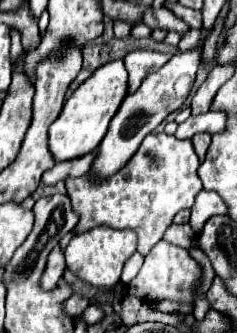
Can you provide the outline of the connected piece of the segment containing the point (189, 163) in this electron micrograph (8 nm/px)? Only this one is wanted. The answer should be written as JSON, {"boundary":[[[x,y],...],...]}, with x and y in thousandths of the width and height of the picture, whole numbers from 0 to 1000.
{"boundary":[[[633,399],[599,423],[565,471],[481,526],[430,532],[329,532],[278,538],[278,574],[304,622],[338,640],[321,700],[354,700],[414,676],[464,676],[481,688],[557,688],[582,706],[582,760],[624,766],[633,748],[684,718],[700,682],[751,634],[802,628],[852,550],[835,538],[844,483],[810,429],[759,423],[734,405]]]}

